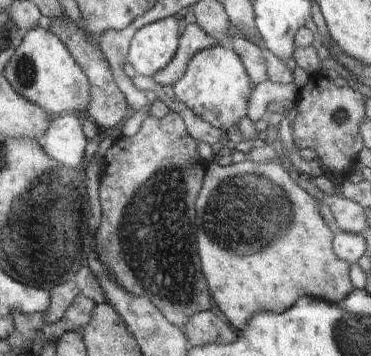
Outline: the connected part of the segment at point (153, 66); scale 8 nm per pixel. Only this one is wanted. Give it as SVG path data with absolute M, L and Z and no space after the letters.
M167 17L141 27L132 37L127 62L137 75L153 76L168 67L178 47L178 23Z

